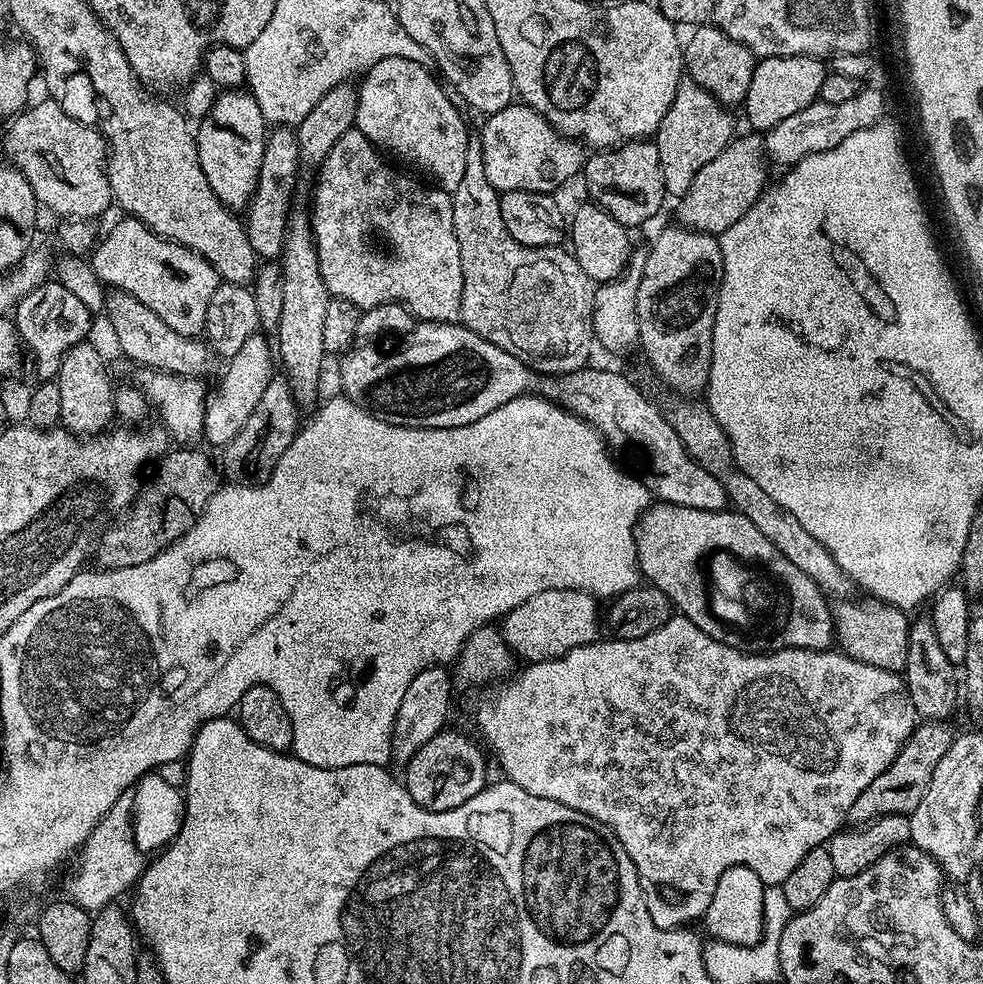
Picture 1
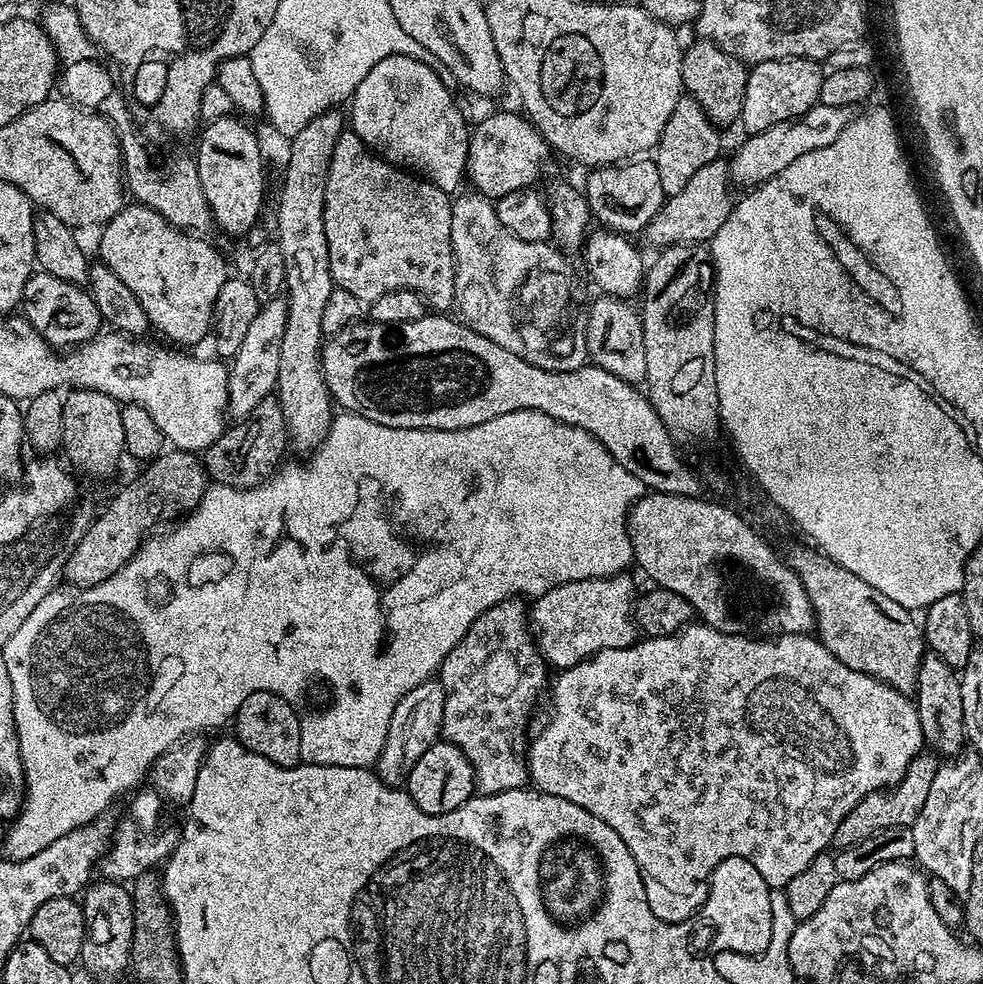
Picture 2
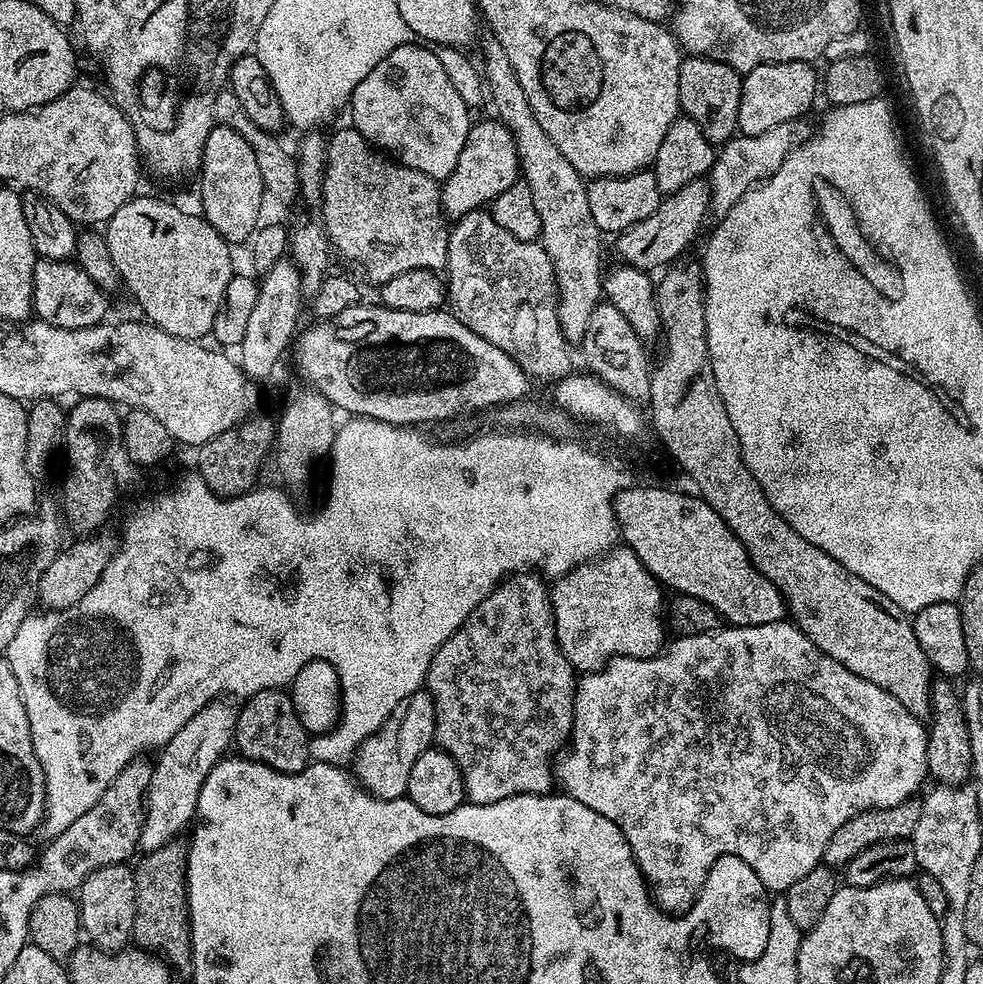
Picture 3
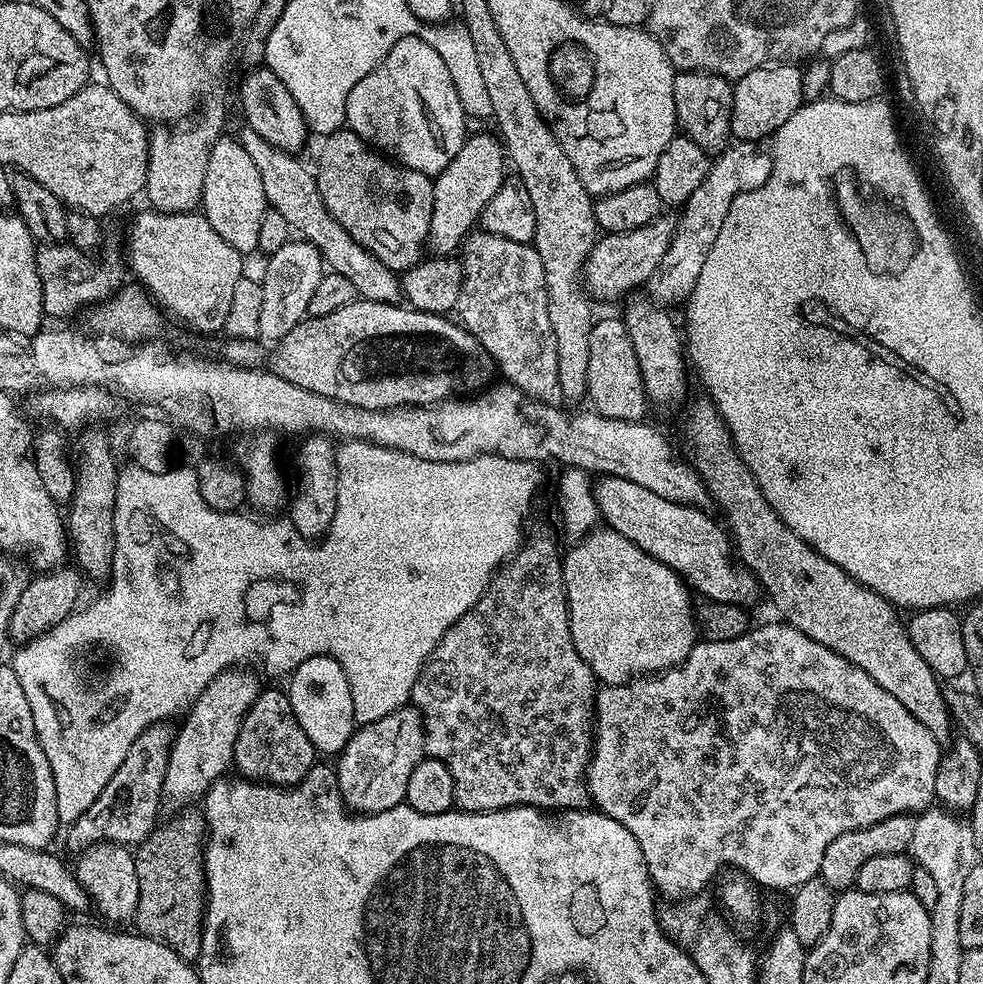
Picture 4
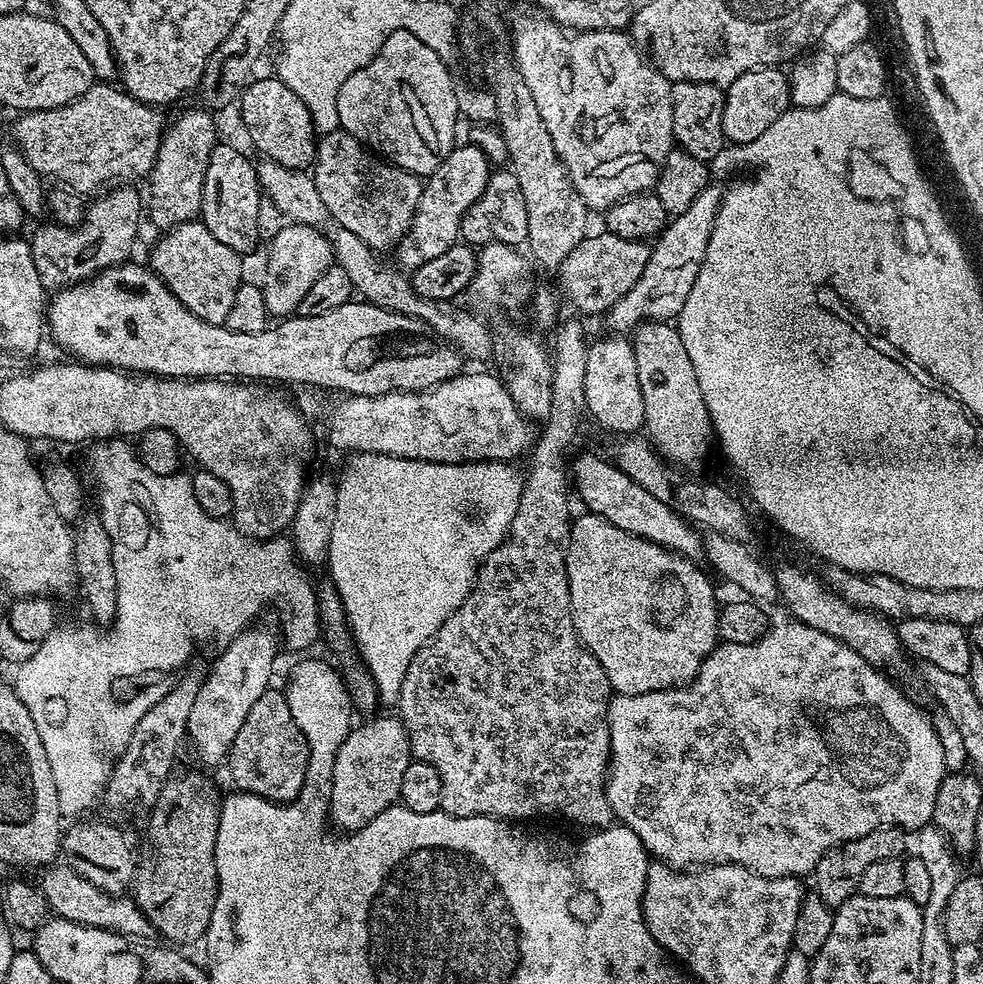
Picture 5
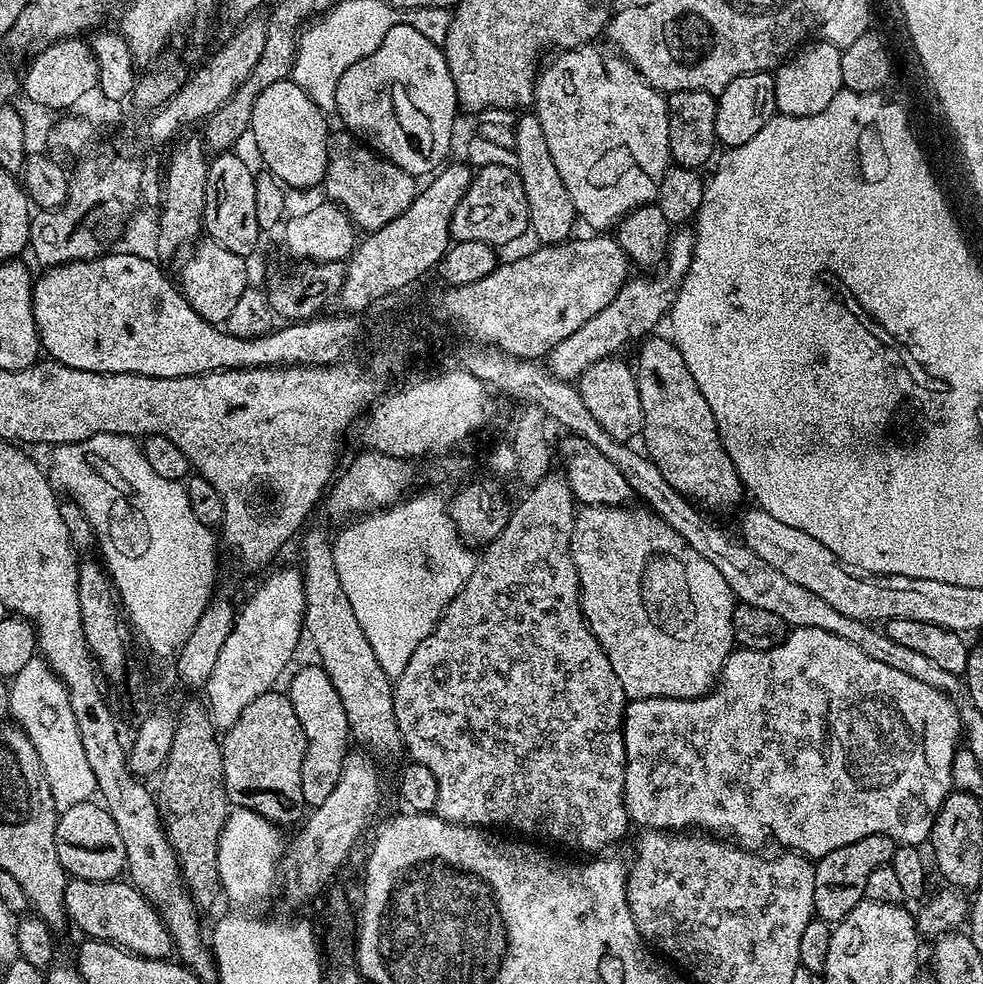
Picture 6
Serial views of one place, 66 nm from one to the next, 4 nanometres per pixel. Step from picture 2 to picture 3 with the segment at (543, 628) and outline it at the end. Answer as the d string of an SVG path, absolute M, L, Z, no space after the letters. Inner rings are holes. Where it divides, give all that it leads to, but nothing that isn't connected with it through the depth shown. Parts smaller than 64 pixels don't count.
M626 546L571 568L551 585L550 595L556 641L577 673L596 672L614 656L647 658L665 647L665 589Z

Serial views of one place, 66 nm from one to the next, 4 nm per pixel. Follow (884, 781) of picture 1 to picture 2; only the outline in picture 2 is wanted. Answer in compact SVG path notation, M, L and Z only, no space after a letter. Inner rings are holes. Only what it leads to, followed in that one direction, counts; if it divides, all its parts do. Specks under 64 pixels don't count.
M921 751L920 755L910 762L908 773L898 783L887 790L866 794L866 798L862 798L862 802L858 802L858 806L854 806L854 810L850 810L850 814L846 814L842 822L838 822L838 830L834 830L832 844L837 849L842 849L870 838L883 828L911 828L926 803L930 794L930 782L934 782L934 774L940 766L941 761L931 751Z

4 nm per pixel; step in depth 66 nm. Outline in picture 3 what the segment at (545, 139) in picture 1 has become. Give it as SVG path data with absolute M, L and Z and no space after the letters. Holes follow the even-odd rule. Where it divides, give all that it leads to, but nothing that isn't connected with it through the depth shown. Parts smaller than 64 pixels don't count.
M496 118L480 120L477 124L475 121L466 134L466 146L462 146L462 154L458 154L458 166L442 182L440 207L448 218L459 218L471 212L479 212L485 206L491 205L492 201L498 198L498 194L502 194L502 190L510 190L510 186L517 184L521 176L516 139L512 137L511 131Z

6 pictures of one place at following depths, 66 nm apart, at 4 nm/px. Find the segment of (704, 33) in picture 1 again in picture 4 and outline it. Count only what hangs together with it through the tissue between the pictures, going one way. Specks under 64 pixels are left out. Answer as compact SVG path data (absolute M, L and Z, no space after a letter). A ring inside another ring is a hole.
M677 71L674 78L674 110L679 131L688 136L702 150L719 154L728 147L732 135L733 81L709 72Z

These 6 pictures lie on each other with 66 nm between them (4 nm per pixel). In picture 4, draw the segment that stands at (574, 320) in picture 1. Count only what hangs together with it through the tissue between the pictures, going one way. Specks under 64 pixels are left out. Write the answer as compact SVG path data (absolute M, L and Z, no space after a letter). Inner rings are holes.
M476 230L465 239L462 245L463 252L462 290L458 294L458 302L454 309L459 323L487 350L499 373L501 370L504 374L503 379L507 383L522 390L531 400L541 400L543 404L556 404L561 399L558 350L548 313L546 270L542 266L542 258L538 258L538 250L532 244L510 242L510 238Z

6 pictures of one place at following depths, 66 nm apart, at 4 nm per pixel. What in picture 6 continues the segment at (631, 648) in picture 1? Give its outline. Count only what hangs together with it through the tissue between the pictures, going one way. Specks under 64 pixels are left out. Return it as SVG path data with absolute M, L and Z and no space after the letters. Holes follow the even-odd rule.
M792 628L785 640L770 650L750 650L737 647L724 663L720 672L720 679L716 681L715 688L704 696L693 700L679 700L678 698L646 698L645 700L628 700L624 706L624 745L626 746L626 782L624 783L624 801L628 807L628 814L633 825L644 824L648 830L707 830L712 834L719 834L724 838L731 838L744 850L760 850L763 844L768 844L776 839L781 849L800 853L801 856L819 858L830 854L830 850L838 850L838 846L850 846L850 842L858 842L858 838L866 838L874 834L889 836L897 845L910 844L920 846L931 837L932 827L936 821L938 810L944 805L944 799L948 797L952 787L952 763L954 754L962 740L962 725L960 722L960 710L957 701L944 692L934 690L934 686L928 686L926 682L920 682L918 678L910 678L910 674L902 674L902 670L894 670L894 666L886 666L886 662L878 662L878 658L870 658L870 654L858 650L854 642L846 642L846 638L838 638L838 634L830 634L826 630L817 628Z

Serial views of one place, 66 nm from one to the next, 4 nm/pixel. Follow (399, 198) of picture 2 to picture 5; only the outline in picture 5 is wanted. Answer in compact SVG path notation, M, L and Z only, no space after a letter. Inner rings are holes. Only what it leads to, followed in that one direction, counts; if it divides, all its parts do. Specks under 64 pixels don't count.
M337 130L319 137L314 161L319 197L339 227L358 234L374 250L395 249L416 217L424 193L421 177L402 170L364 145L348 132Z

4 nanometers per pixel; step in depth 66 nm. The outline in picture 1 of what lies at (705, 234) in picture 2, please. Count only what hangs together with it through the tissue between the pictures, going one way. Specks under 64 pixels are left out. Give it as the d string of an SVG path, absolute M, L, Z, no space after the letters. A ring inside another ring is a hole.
M737 135L726 146L726 150L718 154L718 158L706 162L706 166L702 166L698 174L694 174L694 182L690 182L690 190L685 196L679 197L677 203L680 204L676 208L676 216L680 219L677 221L683 227L692 228L696 232L709 232L712 236L719 237L720 233L730 230L730 226L734 226L734 222L738 222L738 218L742 218L742 214L746 214L746 210L754 206L754 202L758 202L758 198L766 191L766 185L769 183L769 165L765 160L764 136L752 135L756 136Z

